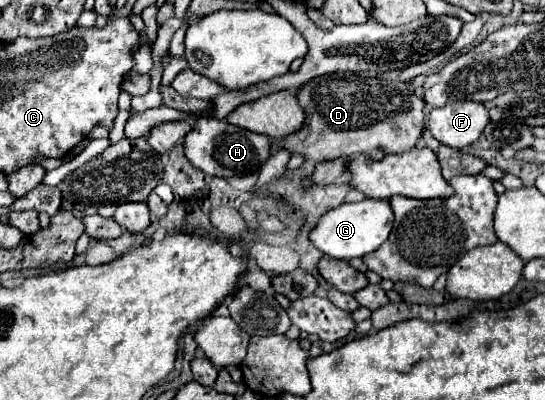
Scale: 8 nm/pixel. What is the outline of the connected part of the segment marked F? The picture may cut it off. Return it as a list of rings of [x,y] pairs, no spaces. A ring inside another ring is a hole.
[[[448,102],[442,108],[432,108],[428,114],[428,130],[432,136],[452,148],[464,148],[478,140],[484,126],[488,124],[488,110],[480,102]]]

